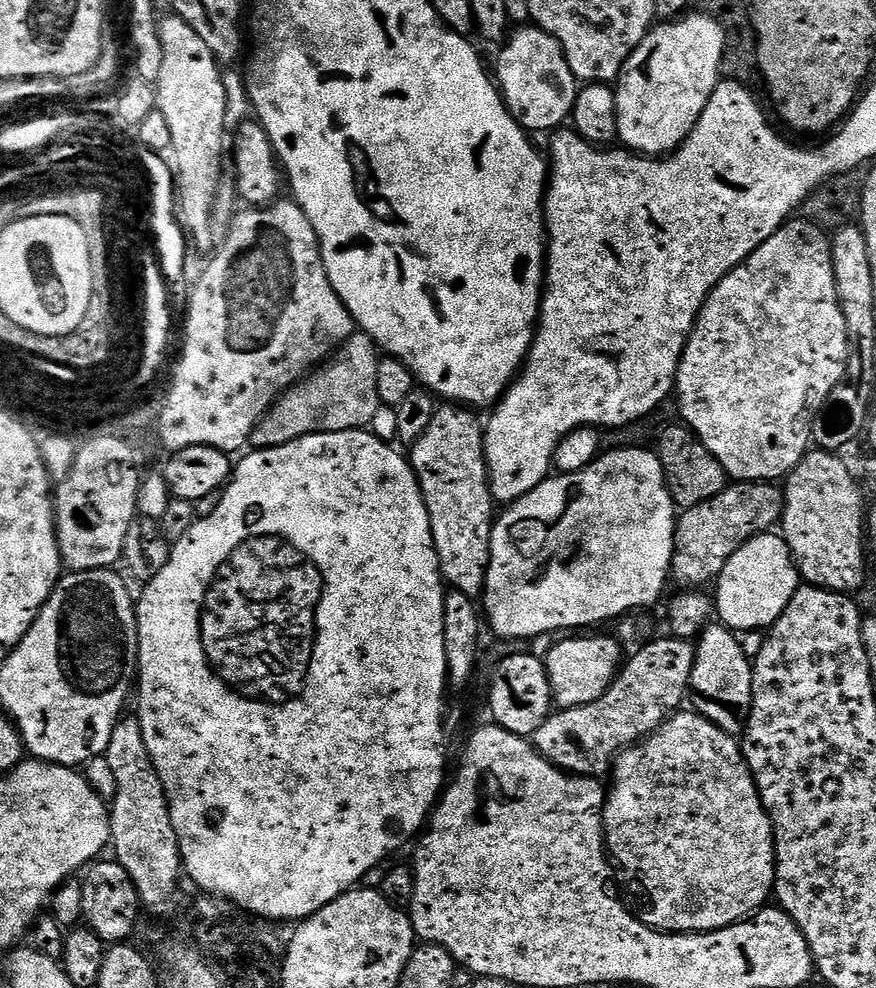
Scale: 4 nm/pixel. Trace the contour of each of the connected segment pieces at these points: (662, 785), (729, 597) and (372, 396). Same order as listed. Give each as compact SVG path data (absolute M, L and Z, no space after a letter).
M680 710L669 716L647 740L642 740L639 744L624 749L611 765L612 789L610 787L607 789L602 809L604 846L615 871L624 879L624 884L628 887L629 897L627 896L626 904L637 920L643 922L648 928L655 928L657 932L673 934L717 932L723 928L729 928L731 924L738 924L742 920L749 919L767 905L764 903L773 895L776 882L776 849L772 824L768 820L764 807L760 805L756 783L752 781L752 773L744 763L744 757L737 741L726 735L716 724L711 724L699 712L684 711Z
M765 534L747 540L741 548L724 563L724 569L714 581L714 612L720 615L719 623L733 633L767 630L790 606L802 577L796 571L788 545L779 535Z
M354 334L307 376L296 381L256 423L248 444L253 449L286 446L303 436L364 430L382 408L376 389L378 348L369 336Z

